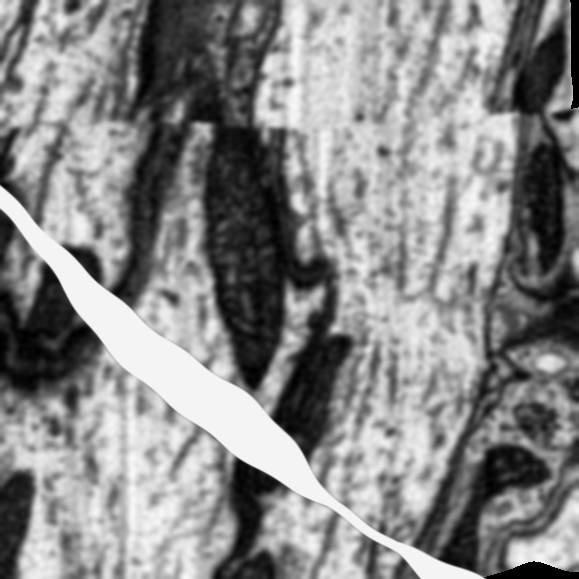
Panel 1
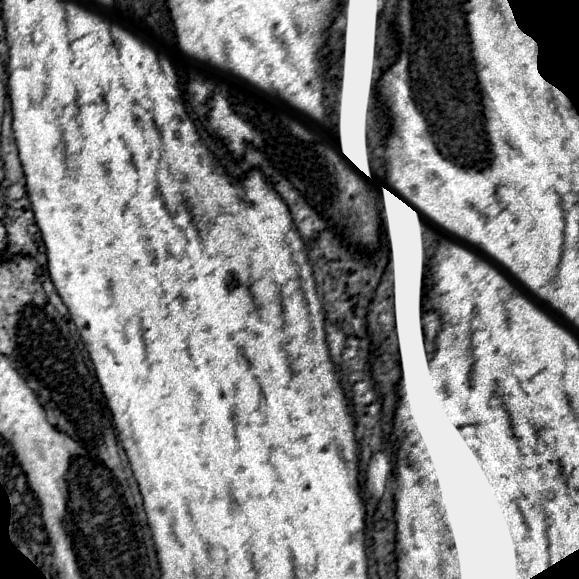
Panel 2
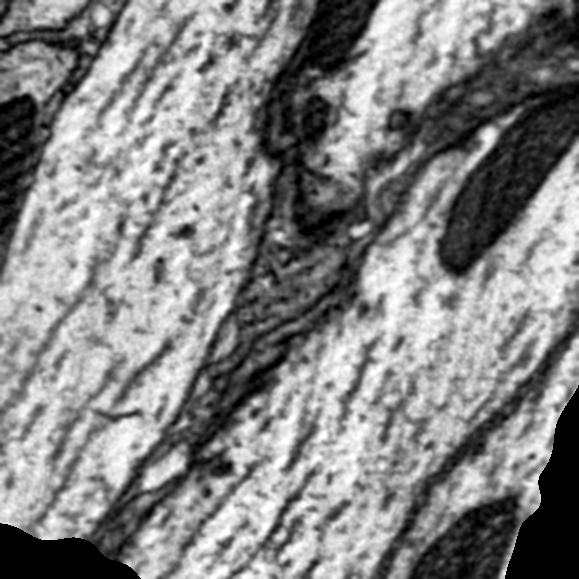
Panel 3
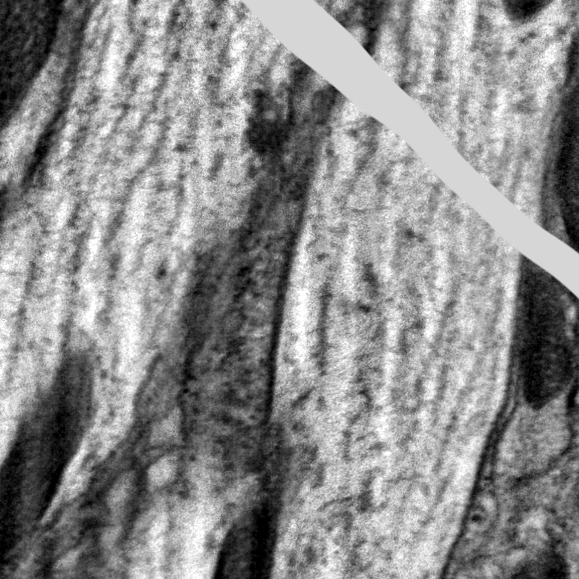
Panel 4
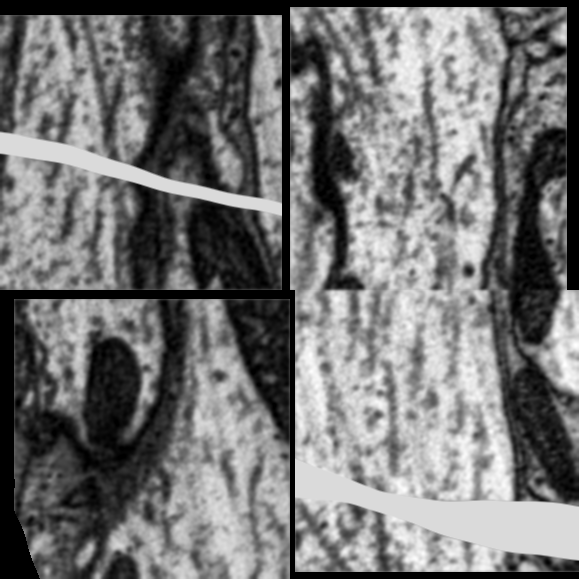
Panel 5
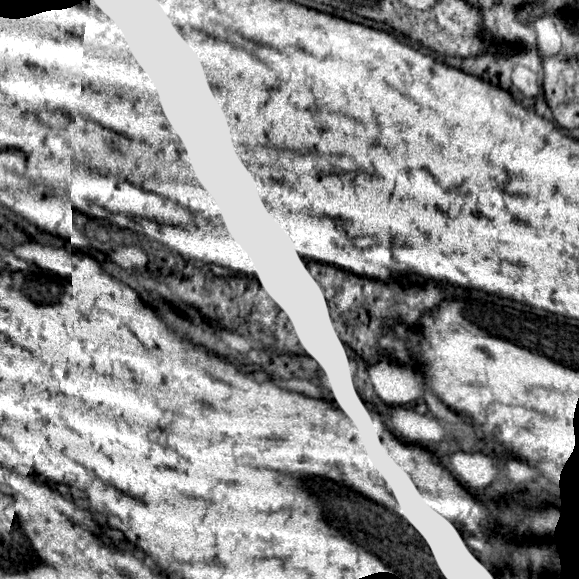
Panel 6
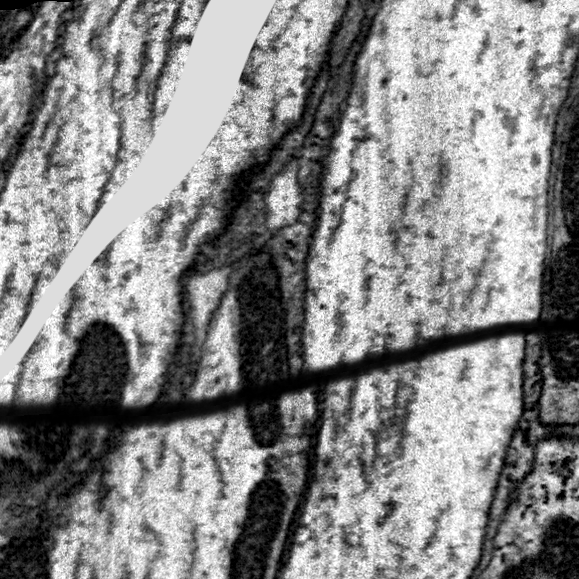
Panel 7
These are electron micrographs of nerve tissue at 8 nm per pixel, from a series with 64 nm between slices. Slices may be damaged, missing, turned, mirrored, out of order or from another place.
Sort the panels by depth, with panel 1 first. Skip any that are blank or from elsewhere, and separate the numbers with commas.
1, 5, 7, 2, 3, 4, 6

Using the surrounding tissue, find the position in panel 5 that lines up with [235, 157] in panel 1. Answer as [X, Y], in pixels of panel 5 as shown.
[209, 209]

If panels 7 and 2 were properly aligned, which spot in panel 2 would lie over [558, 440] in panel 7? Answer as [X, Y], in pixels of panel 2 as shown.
[5, 264]

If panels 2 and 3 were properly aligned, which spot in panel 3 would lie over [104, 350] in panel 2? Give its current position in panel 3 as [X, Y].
[49, 187]

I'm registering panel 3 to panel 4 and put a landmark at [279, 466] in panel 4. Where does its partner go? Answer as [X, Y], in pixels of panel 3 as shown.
[289, 97]

